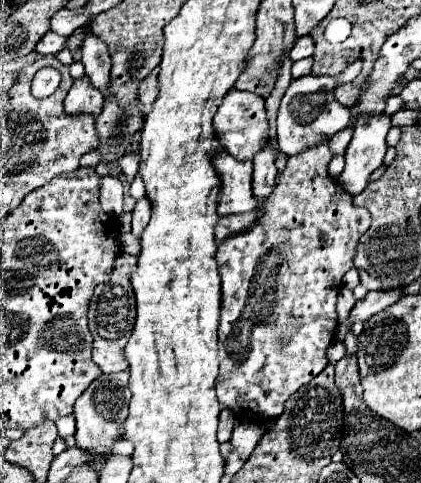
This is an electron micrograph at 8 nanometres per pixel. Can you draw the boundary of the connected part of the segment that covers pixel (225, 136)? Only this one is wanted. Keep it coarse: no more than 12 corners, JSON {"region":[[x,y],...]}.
{"region":[[231,89],[213,119],[237,159],[253,159],[269,133],[263,97]]}

